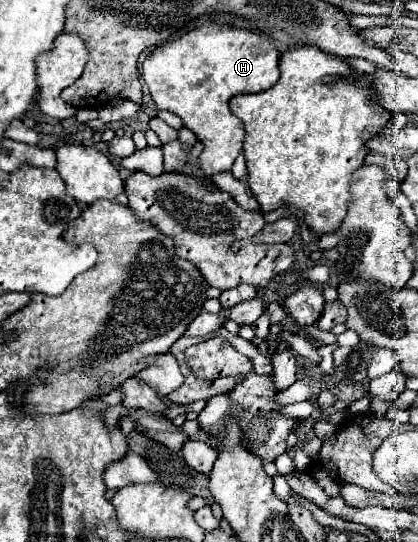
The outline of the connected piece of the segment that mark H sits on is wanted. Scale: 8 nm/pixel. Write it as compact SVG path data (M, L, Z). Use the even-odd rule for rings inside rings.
M205 23L197 29L183 33L175 41L163 43L149 57L145 57L141 65L141 79L147 83L155 105L159 109L167 109L179 115L185 127L191 129L197 135L197 139L203 143L203 151L197 157L197 171L205 179L209 179L217 173L231 171L235 157L241 153L245 131L243 131L243 123L239 123L239 117L231 113L229 99L239 93L265 91L273 87L279 79L277 63L279 63L279 51L275 49L273 41L267 35L239 29L233 25L223 25L223 23Z

